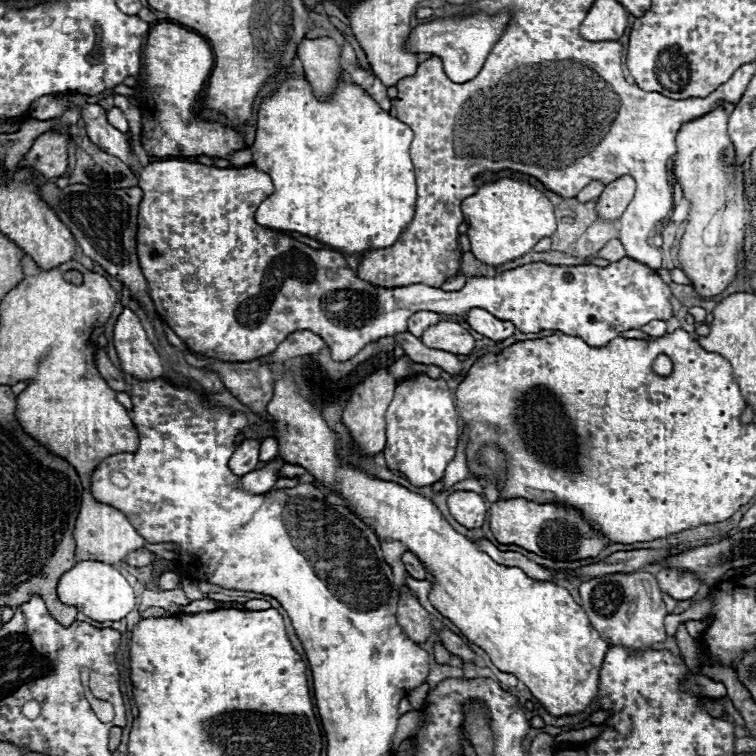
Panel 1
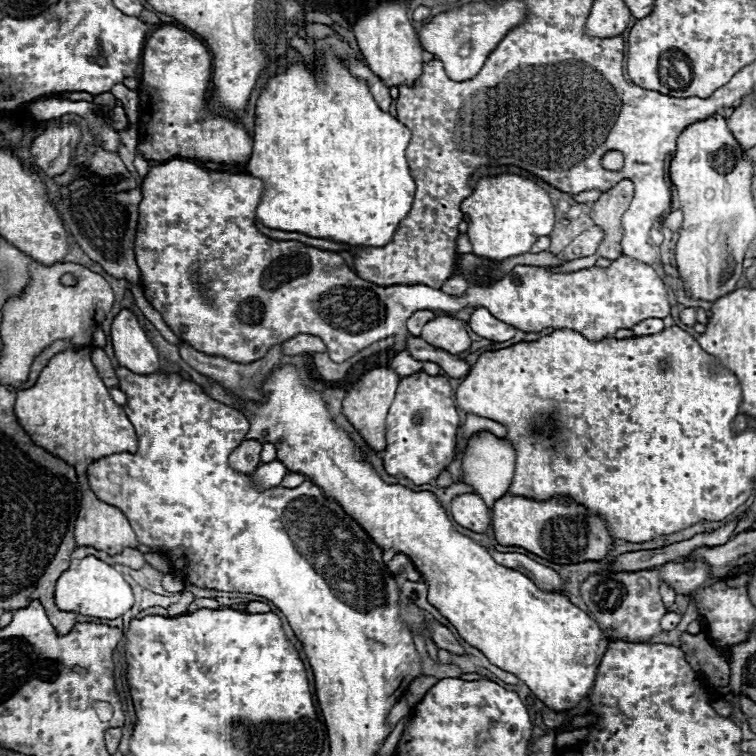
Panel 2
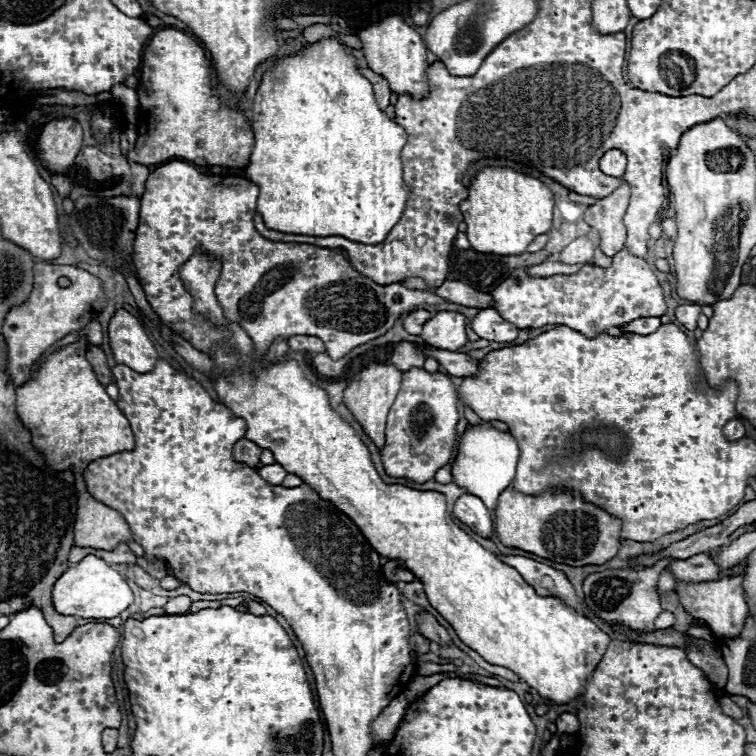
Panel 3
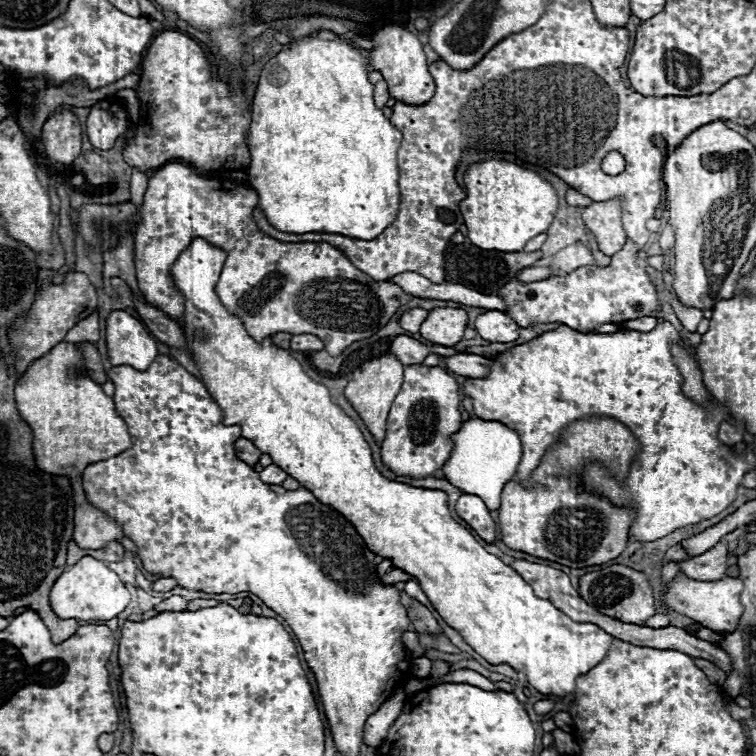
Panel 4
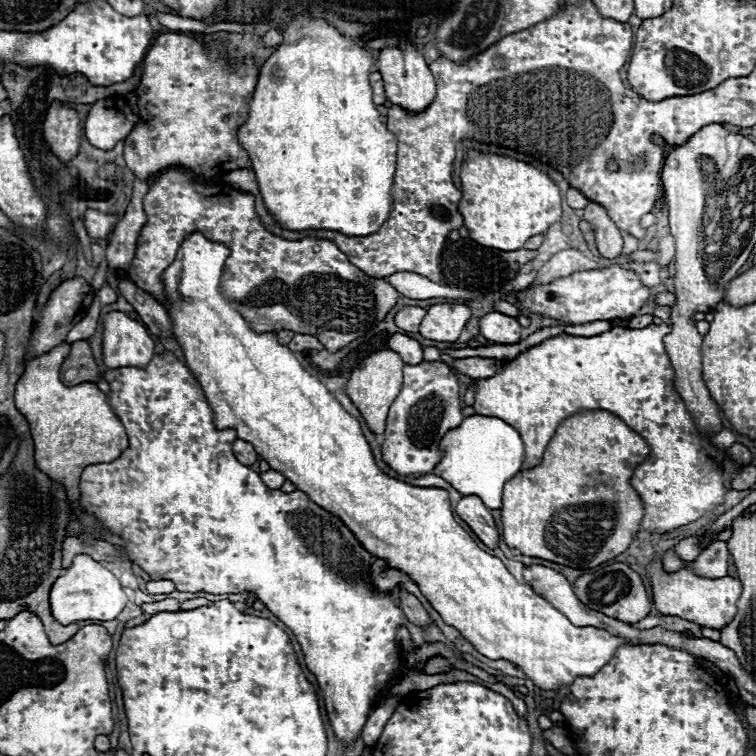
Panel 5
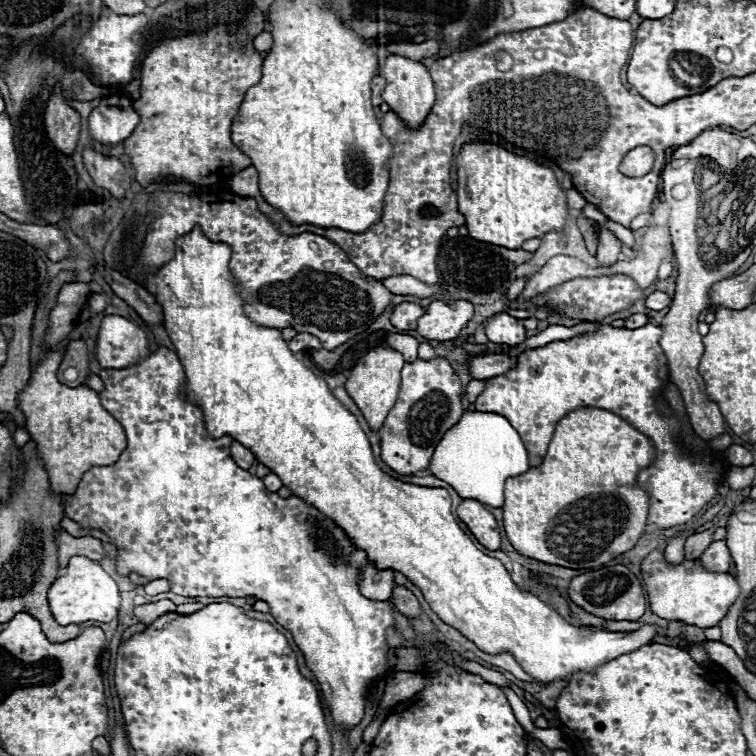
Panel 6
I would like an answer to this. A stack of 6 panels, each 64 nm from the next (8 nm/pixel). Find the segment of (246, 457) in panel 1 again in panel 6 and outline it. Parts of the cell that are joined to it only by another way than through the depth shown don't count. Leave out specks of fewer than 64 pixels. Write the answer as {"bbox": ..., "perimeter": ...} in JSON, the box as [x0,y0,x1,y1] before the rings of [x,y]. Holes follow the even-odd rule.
{"bbox":[230,442,254,470],"perimeter":[[[232,442],[232,446],[230,446],[230,456],[232,456],[234,462],[236,462],[240,468],[244,468],[244,470],[248,470],[248,468],[252,466],[252,462],[254,462],[254,454],[252,454],[248,448],[244,448],[242,444],[238,444],[238,442]]]}

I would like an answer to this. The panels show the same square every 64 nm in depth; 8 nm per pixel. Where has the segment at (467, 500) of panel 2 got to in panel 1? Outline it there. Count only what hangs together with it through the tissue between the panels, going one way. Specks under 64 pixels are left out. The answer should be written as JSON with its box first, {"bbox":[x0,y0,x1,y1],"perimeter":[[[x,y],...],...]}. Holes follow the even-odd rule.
{"bbox":[448,492,486,528],"perimeter":[[[454,492],[448,498],[450,514],[466,528],[482,528],[486,520],[486,502],[476,492]]]}

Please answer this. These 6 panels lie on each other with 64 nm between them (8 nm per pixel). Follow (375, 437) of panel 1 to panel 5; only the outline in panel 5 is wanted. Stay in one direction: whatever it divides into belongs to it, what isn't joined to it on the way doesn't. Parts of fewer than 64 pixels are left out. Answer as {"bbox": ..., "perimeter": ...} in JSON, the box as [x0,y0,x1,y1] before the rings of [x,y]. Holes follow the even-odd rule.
{"bbox":[346,350,404,434],"perimeter":[[[380,350],[380,352],[370,354],[368,358],[364,358],[352,370],[352,376],[346,384],[346,394],[350,396],[354,406],[360,410],[362,418],[366,420],[366,424],[370,426],[370,430],[374,434],[384,432],[388,408],[392,406],[392,402],[396,400],[396,396],[400,394],[400,388],[402,388],[402,368],[404,368],[404,362],[402,362],[400,354],[396,354],[392,350]]]}

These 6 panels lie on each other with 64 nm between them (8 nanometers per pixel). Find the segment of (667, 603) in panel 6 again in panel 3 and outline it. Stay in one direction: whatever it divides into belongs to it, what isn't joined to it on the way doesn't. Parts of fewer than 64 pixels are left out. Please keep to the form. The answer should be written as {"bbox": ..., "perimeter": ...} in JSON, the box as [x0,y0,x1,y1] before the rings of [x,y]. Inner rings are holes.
{"bbox":[676,576,748,638],"perimeter":[[[742,576],[720,578],[714,582],[676,582],[676,594],[680,596],[682,608],[686,614],[694,614],[696,620],[702,620],[718,638],[736,638],[748,616],[748,606],[744,602]]]}

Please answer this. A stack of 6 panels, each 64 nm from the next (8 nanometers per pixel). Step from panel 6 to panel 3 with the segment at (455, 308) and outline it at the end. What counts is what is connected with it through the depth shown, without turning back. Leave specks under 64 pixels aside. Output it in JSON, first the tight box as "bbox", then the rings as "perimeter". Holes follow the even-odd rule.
{"bbox":[420,312,466,352],"perimeter":[[[436,312],[422,326],[420,336],[430,346],[456,352],[466,344],[466,316],[460,312]]]}

